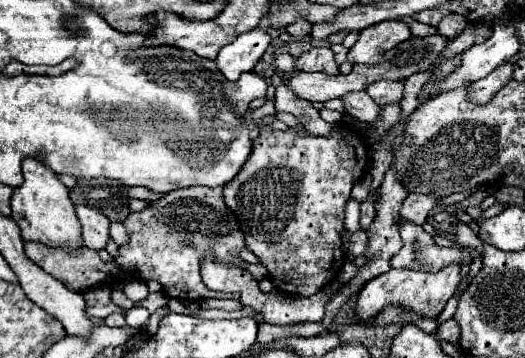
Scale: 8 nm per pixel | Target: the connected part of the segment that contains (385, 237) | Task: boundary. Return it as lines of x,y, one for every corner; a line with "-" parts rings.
391,165
389,167
389,171
385,173
385,177
383,177
383,183
381,183
381,197
379,197
379,203
377,203
377,217
375,217
375,221
373,221
373,225
371,225
371,229
369,229
369,233
371,233
371,239
369,239
369,247
367,247
367,263
359,269
359,273
347,283
347,285
343,285
343,289
341,289
341,293
339,295
335,295
333,297
333,301
329,301
329,305
327,305
327,313
325,313
325,317
323,317
323,321
319,321
319,323
307,323
307,325
287,325
287,327
275,327
275,325
269,325
269,323
263,323
261,327
259,327
259,335
283,335
283,337
293,337
293,335
303,335
303,337
315,337
315,335
319,335
321,331
327,331
331,325
333,325
333,319
335,319
335,315
339,313
339,309
341,309
341,305
353,295
353,293
357,293
371,277
377,277
379,273
385,273
391,265
389,265
389,261
391,261
391,257
401,249
401,237
399,237
399,209
401,209
401,203
403,203
403,199
409,195
409,191
405,189
405,185
401,183
401,179
397,177
397,171
395,171
395,165

